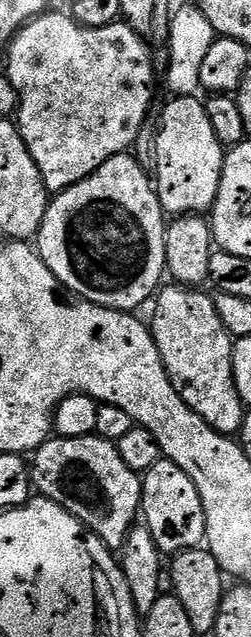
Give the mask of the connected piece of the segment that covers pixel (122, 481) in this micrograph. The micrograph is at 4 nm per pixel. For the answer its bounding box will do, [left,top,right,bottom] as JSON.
[29,436,143,550]

